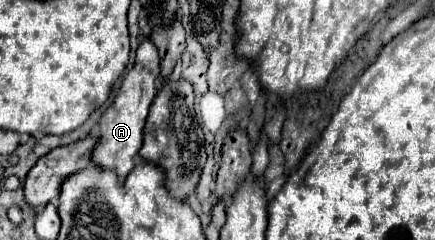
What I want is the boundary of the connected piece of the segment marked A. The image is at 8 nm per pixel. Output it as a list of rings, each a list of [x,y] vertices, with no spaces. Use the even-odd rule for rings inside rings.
[[[142,37],[138,51],[136,51],[136,61],[134,69],[124,77],[120,93],[114,97],[114,103],[110,109],[106,109],[100,117],[100,143],[92,153],[94,163],[100,167],[114,167],[118,177],[124,181],[126,175],[134,167],[134,159],[138,149],[142,147],[142,129],[144,121],[148,117],[148,109],[152,105],[152,99],[156,95],[156,77],[160,75],[160,59],[158,59],[158,49],[152,43],[150,37]]]

